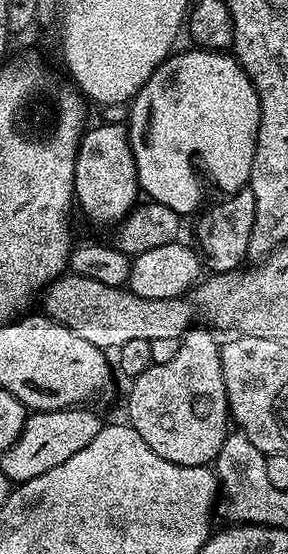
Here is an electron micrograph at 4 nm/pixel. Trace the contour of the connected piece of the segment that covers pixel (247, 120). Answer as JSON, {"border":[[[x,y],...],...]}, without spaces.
{"border":[[[191,49],[169,54],[150,80],[142,84],[130,103],[126,123],[141,191],[151,201],[166,204],[166,208],[181,216],[195,215],[201,209],[200,189],[204,182],[192,163],[195,158],[202,169],[212,170],[212,182],[221,195],[237,194],[248,186],[260,127],[258,92],[235,56],[219,50]]]}

